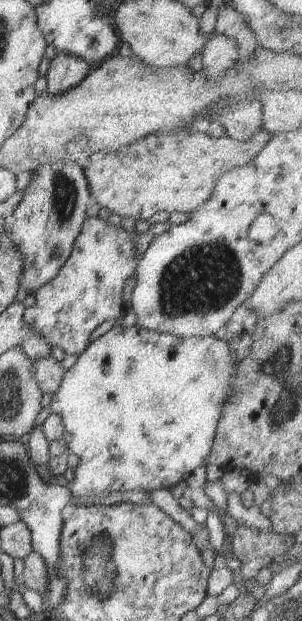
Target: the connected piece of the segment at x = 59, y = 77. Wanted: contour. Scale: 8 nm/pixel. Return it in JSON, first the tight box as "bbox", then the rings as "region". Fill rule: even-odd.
{"bbox":[46,53,91,95],"region":[[[57,53],[56,57],[49,61],[48,73],[46,73],[46,80],[48,80],[48,87],[46,93],[48,95],[62,95],[74,87],[78,87],[78,83],[82,83],[82,79],[91,72],[91,65],[72,57],[72,55],[64,55],[64,53]]]}

